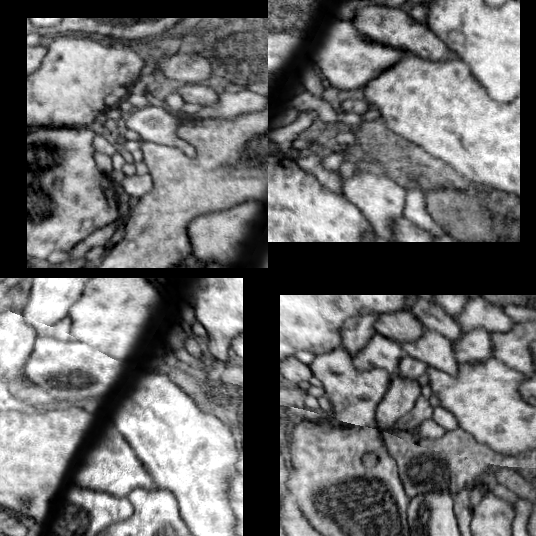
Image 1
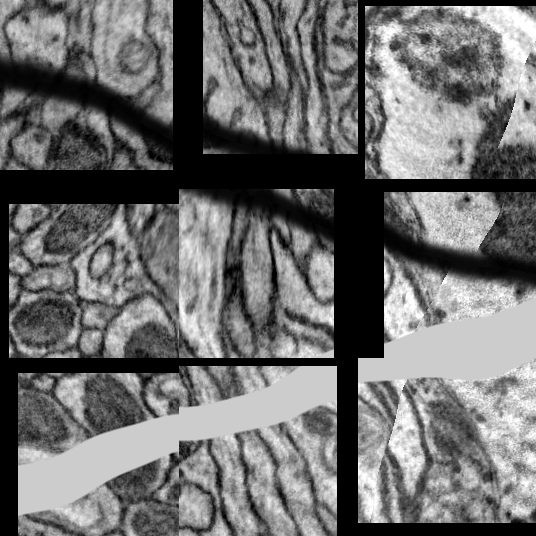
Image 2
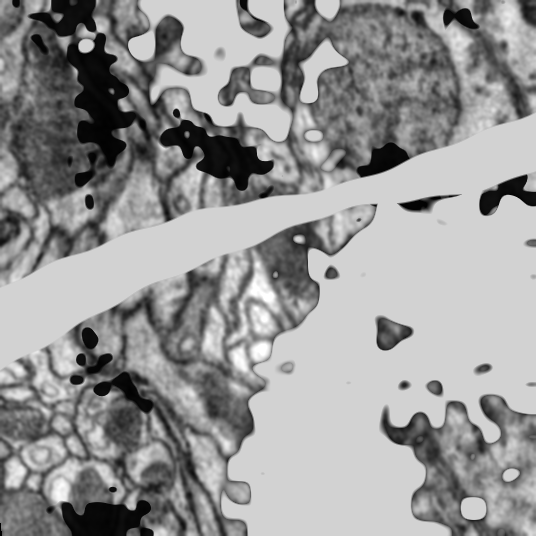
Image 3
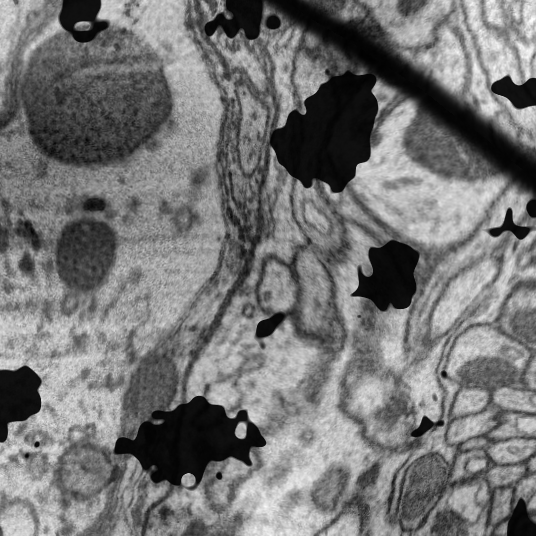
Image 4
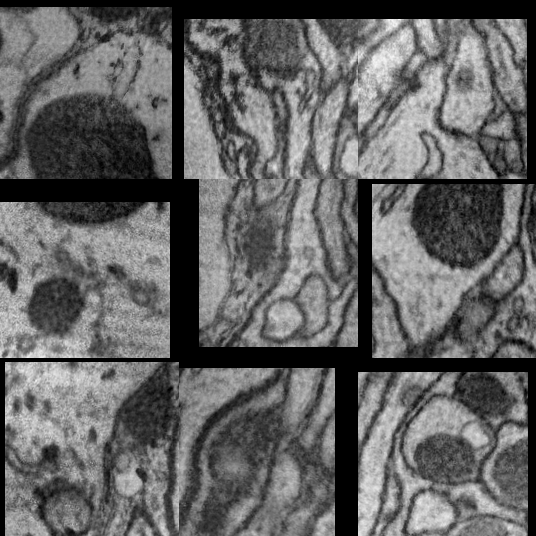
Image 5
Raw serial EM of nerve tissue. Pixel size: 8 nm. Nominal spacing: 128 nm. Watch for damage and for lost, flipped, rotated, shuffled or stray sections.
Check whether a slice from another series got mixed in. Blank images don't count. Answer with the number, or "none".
1

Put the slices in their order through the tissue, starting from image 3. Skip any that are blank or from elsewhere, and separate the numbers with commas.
3, 2, 5, 4

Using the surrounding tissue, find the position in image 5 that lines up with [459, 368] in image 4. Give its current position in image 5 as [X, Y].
[432, 453]

